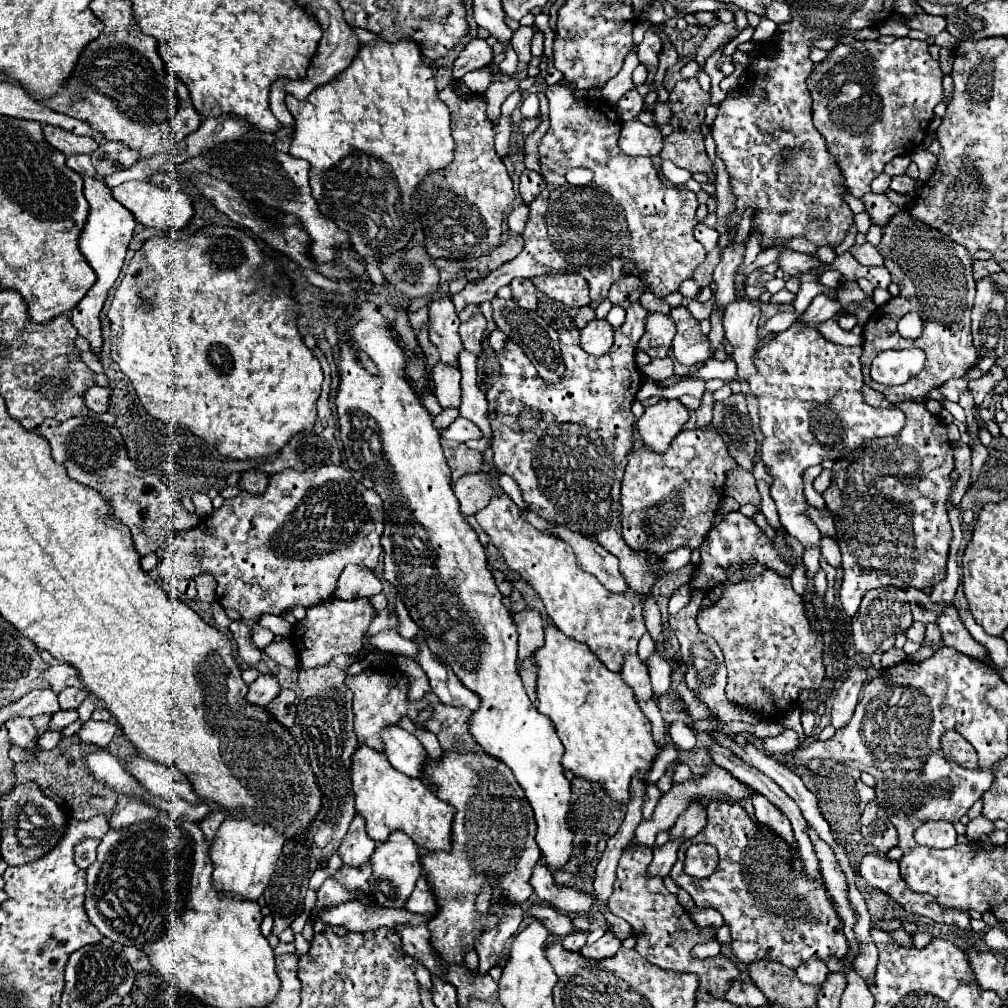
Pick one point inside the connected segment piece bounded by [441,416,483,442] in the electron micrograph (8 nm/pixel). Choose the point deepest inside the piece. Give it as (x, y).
(461, 430)

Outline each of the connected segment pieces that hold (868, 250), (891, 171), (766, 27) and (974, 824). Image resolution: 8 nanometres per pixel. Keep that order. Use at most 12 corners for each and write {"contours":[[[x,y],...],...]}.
{"contours":[[[869,242],[849,248],[863,266],[881,266],[881,254]],[[897,156],[885,166],[885,174],[905,174],[909,156]],[[767,18],[753,32],[753,42],[767,42],[777,24]],[[977,816],[966,825],[966,838],[976,842],[991,834],[995,824]]]}

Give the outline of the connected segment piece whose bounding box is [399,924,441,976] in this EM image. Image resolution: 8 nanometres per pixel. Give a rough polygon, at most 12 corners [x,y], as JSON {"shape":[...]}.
{"shape":[[427,924],[401,926],[403,952],[419,958],[439,976]]}

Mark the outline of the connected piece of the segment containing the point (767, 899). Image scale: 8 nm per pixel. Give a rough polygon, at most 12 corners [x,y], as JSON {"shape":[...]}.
{"shape":[[729,800],[693,838],[713,880],[671,878],[717,910],[743,964],[847,954],[823,882],[793,878],[777,834]]}

